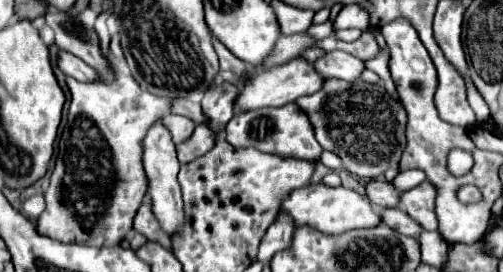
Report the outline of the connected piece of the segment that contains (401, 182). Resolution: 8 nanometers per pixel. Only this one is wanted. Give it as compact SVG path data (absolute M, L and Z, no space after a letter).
M405 170L405 172L401 172L401 174L393 180L393 186L395 186L397 190L407 190L407 188L417 186L417 184L423 182L423 180L425 180L425 174L423 174L421 170Z

